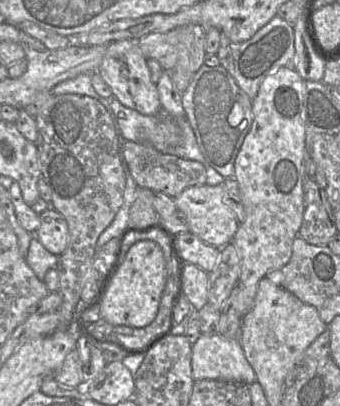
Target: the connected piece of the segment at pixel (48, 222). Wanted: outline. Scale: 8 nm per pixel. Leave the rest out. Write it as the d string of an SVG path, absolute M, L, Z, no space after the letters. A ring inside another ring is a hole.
M48 208L39 214L40 225L34 233L40 243L52 254L59 256L69 238L68 224L58 211Z

